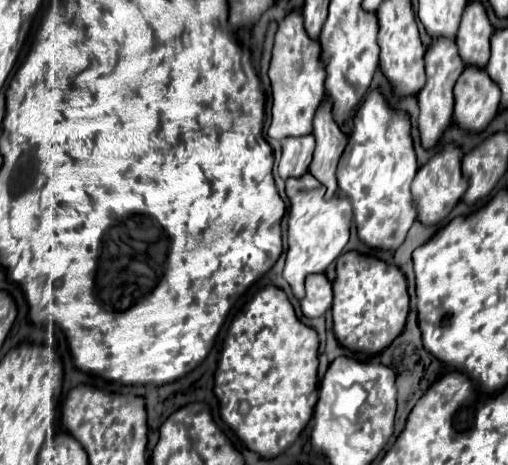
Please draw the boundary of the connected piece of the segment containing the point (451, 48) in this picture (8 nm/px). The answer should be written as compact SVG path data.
M433 41L429 51L425 53L425 73L427 73L427 83L421 89L421 93L417 95L419 101L419 137L421 137L421 145L423 149L433 149L443 133L447 131L447 127L451 125L453 119L453 87L459 79L459 75L463 73L465 65L457 53L457 45L455 41Z

